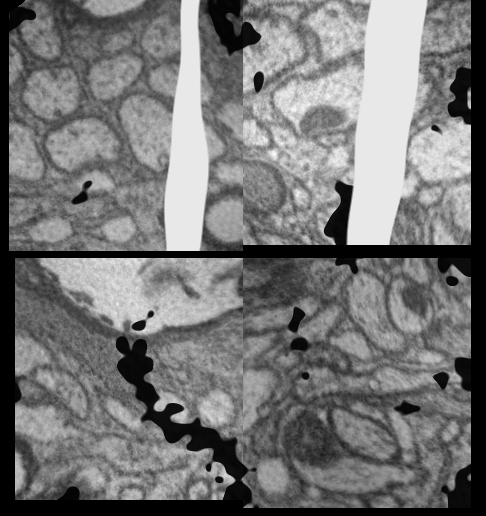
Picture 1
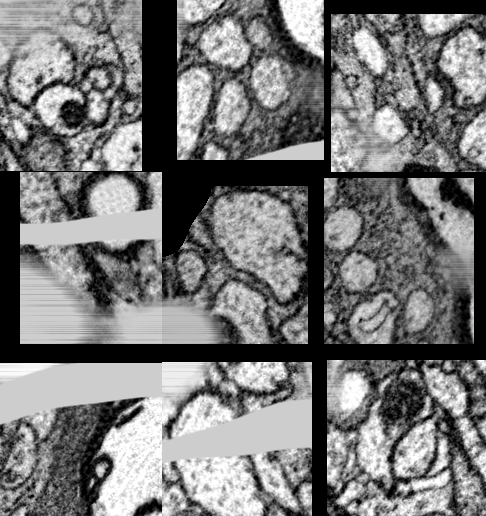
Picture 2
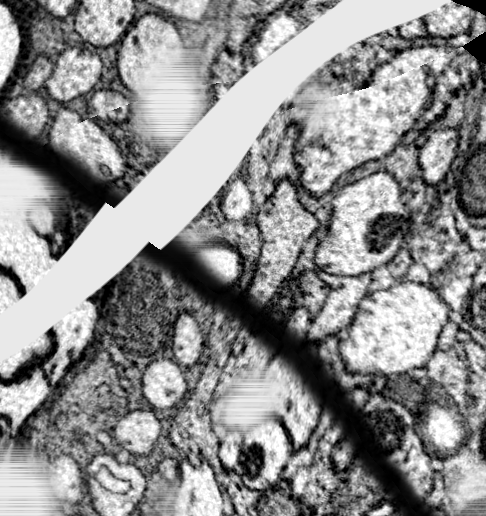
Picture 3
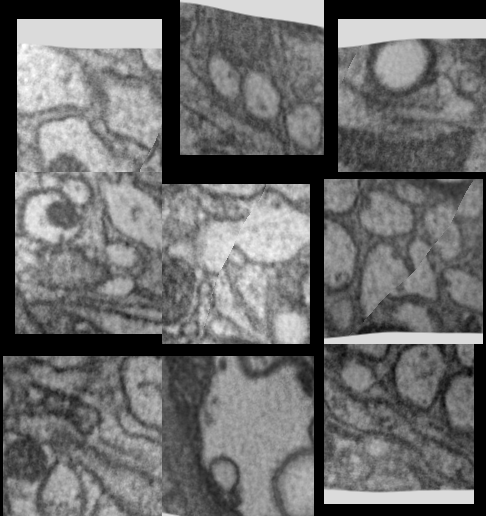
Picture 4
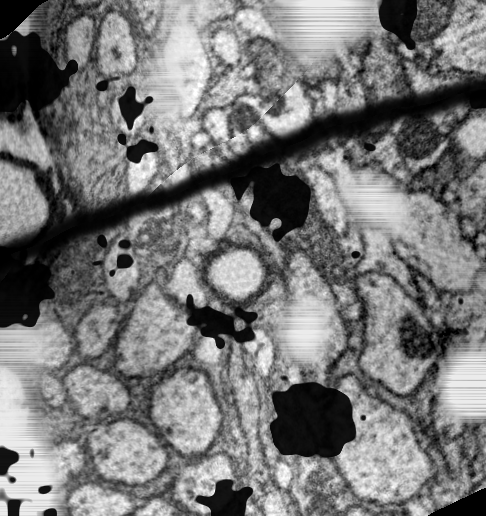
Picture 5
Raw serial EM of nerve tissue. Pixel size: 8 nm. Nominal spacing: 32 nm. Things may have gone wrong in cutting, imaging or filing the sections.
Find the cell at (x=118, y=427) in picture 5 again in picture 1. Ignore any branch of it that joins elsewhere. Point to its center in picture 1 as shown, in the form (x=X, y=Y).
(x=53, y=94)

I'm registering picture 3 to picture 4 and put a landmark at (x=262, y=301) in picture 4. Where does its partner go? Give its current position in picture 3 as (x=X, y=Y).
(x=451, y=391)

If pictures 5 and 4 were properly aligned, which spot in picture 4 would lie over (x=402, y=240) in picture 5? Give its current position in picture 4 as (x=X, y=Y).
(x=275, y=207)

